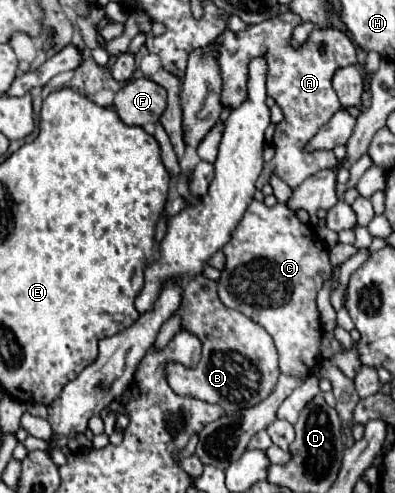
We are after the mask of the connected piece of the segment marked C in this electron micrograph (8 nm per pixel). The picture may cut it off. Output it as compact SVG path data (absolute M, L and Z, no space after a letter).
M253 200L249 210L235 226L231 240L223 246L227 266L219 278L219 298L259 326L275 340L279 352L279 370L283 374L307 376L319 358L321 322L315 298L323 282L331 276L329 250L317 238L311 226L301 224L297 216L281 202L267 208Z

